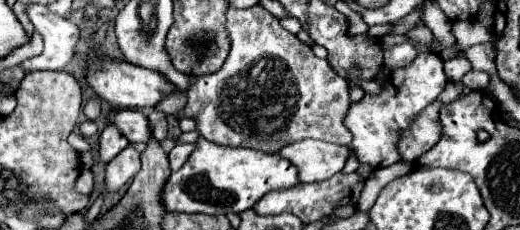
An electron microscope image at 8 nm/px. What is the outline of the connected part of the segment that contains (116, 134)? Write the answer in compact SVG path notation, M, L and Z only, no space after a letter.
M109 125L109 127L101 133L99 143L101 143L99 155L101 155L101 159L103 159L105 163L109 163L117 153L121 153L121 151L129 145L127 137L121 135L121 131L117 129L117 125Z

